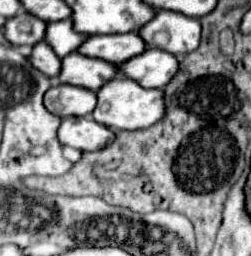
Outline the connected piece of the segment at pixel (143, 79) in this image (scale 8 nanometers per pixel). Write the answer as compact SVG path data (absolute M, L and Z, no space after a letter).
M147 47L141 55L123 61L117 69L123 77L133 79L141 87L163 87L175 75L177 65L179 61L175 55Z

